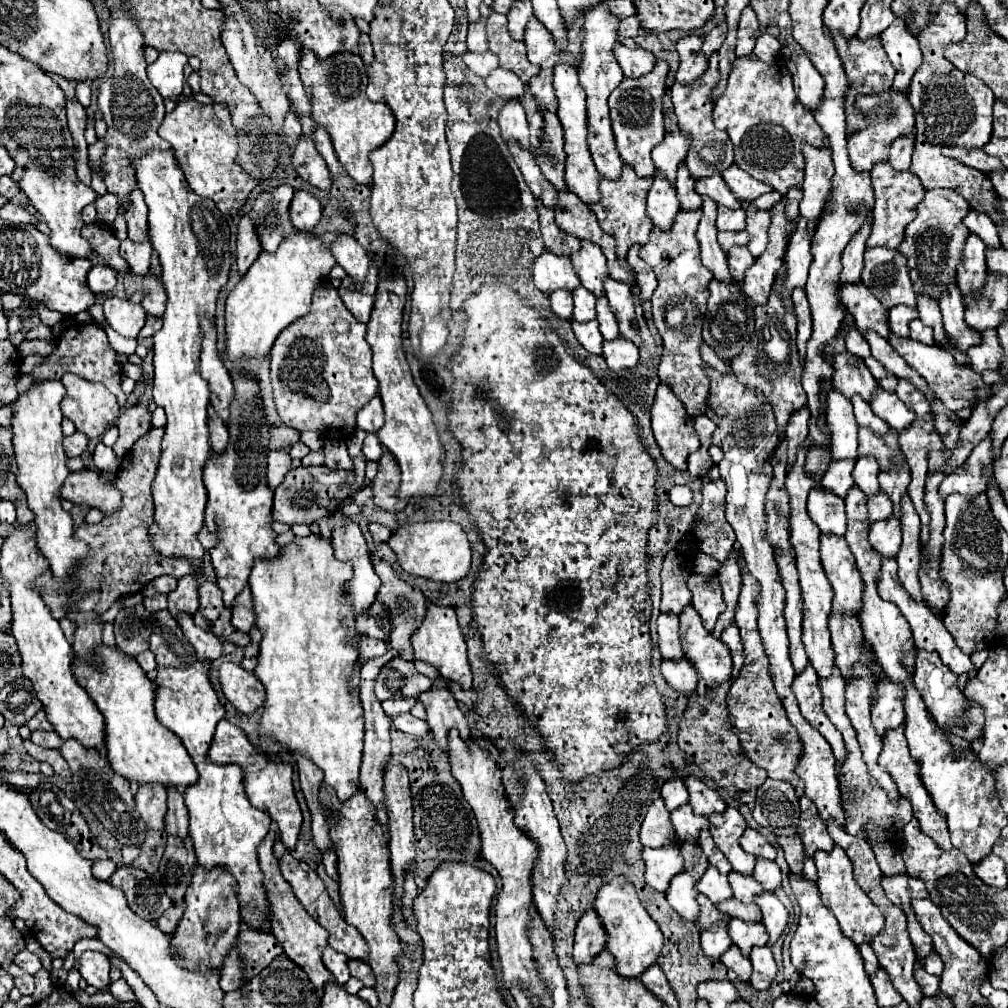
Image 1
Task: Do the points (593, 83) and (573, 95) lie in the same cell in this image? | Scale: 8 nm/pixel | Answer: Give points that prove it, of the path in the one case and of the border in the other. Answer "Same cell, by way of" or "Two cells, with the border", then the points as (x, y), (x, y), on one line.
Two cells, with the border (578, 69), (579, 82), (587, 95), (587, 144), (591, 158), (599, 171)

